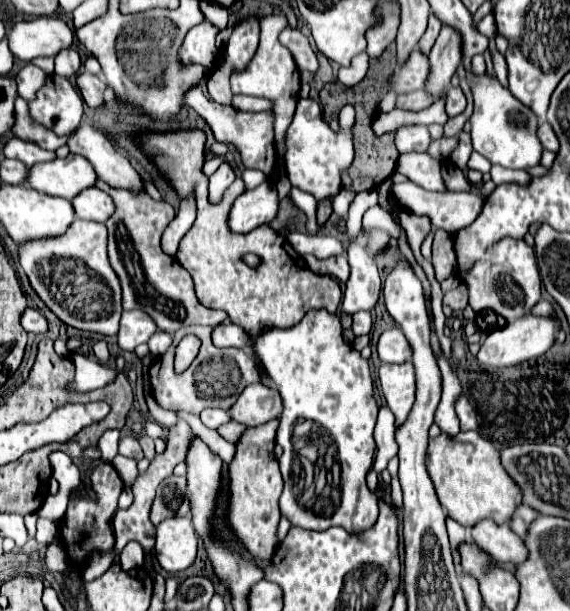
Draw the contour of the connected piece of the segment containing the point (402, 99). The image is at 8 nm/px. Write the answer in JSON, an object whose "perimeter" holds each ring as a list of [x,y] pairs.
{"perimeter":[[[425,89],[415,91],[415,93],[407,93],[407,95],[399,95],[399,97],[397,97],[397,107],[399,107],[399,109],[409,109],[409,111],[427,109],[431,103],[433,103],[431,93],[427,93]]]}

